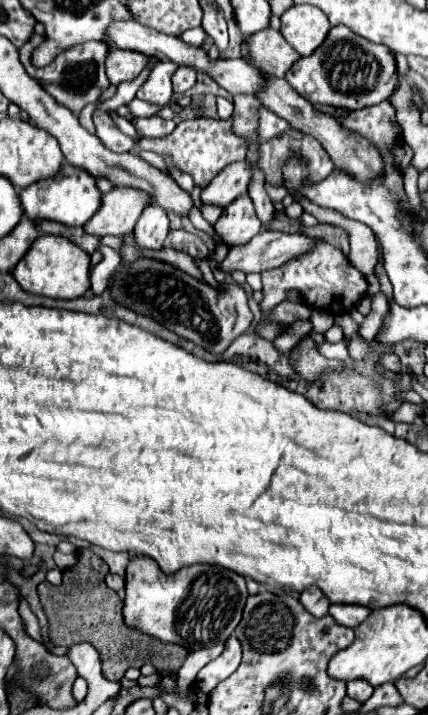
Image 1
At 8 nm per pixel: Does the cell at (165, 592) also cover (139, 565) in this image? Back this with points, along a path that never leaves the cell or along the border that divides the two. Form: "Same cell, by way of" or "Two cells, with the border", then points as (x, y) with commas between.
Same cell, by way of (142, 588)

